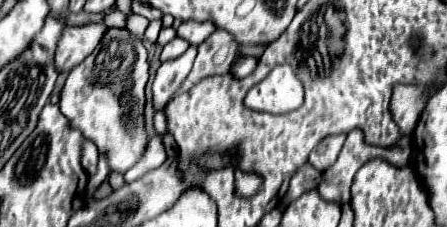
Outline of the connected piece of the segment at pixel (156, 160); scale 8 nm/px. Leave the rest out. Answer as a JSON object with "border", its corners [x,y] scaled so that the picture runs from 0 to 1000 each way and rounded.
{"border":[[[345,595],[345,608],[331,626],[331,652],[322,670],[322,687],[277,767],[277,802],[300,802],[309,784],[318,784],[322,767],[353,740],[362,722],[362,705],[371,705],[371,661],[362,643],[362,599]]]}

